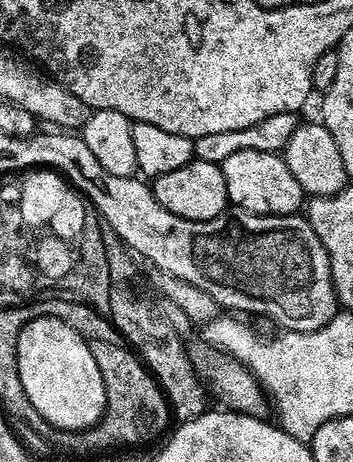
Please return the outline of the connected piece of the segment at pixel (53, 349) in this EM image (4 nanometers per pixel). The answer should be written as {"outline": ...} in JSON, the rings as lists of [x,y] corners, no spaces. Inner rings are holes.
{"outline":[[[32,317],[25,325],[23,322],[19,326],[16,335],[18,379],[22,383],[22,391],[26,391],[26,399],[30,399],[32,408],[41,421],[49,421],[55,429],[63,429],[65,433],[91,429],[102,419],[106,407],[106,387],[102,383],[102,371],[98,371],[98,363],[94,363],[94,355],[88,343],[85,337],[74,331],[74,327],[53,317]]]}

